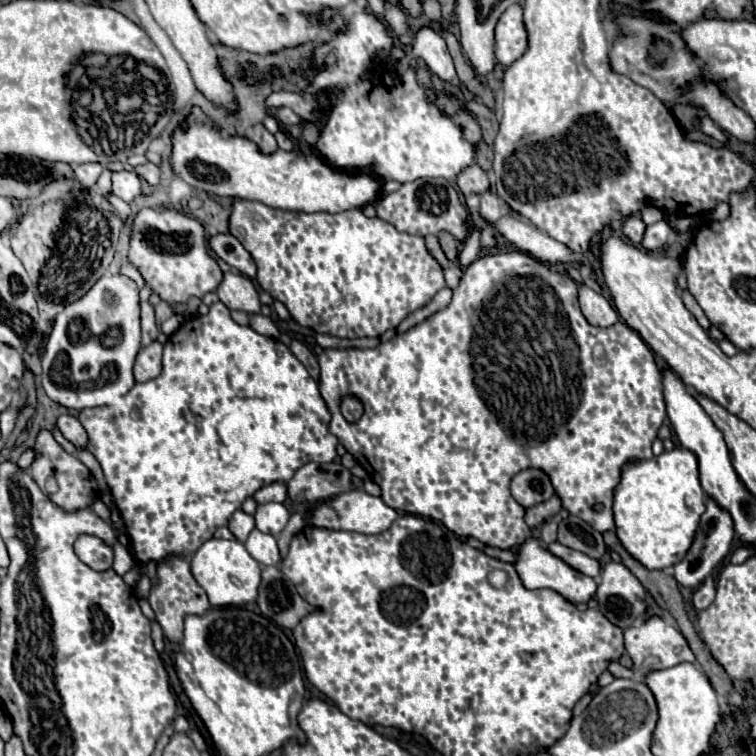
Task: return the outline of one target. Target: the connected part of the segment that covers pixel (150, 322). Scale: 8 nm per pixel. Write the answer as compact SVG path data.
M149 301L141 303L141 329L143 329L143 345L151 345L159 335L159 329L155 323L155 309Z

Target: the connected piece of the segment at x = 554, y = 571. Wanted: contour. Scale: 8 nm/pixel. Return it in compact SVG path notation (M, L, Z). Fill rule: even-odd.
M529 537L521 547L519 547L519 553L517 553L517 563L515 563L515 569L523 581L523 585L527 589L553 589L557 593L561 593L567 601L571 603L587 603L591 597L595 597L595 591L597 591L597 583L593 581L593 577L587 577L575 569L571 569L567 563L563 563L561 559L557 559L555 555L551 555L547 549L543 549L537 539Z

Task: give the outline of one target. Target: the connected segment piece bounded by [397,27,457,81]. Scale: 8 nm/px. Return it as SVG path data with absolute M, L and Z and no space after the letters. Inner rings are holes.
M423 27L417 33L411 53L398 60L397 72L403 73L414 59L425 61L425 65L429 65L429 71L443 81L453 81L457 77L443 37L431 27Z

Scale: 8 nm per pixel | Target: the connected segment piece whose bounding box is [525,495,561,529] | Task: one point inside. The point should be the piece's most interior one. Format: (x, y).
(536, 516)

